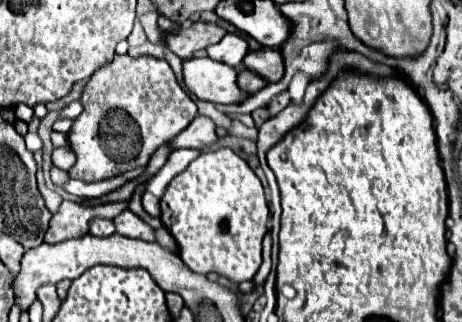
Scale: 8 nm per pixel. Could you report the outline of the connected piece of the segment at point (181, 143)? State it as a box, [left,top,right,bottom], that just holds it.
[167,115,217,151]

